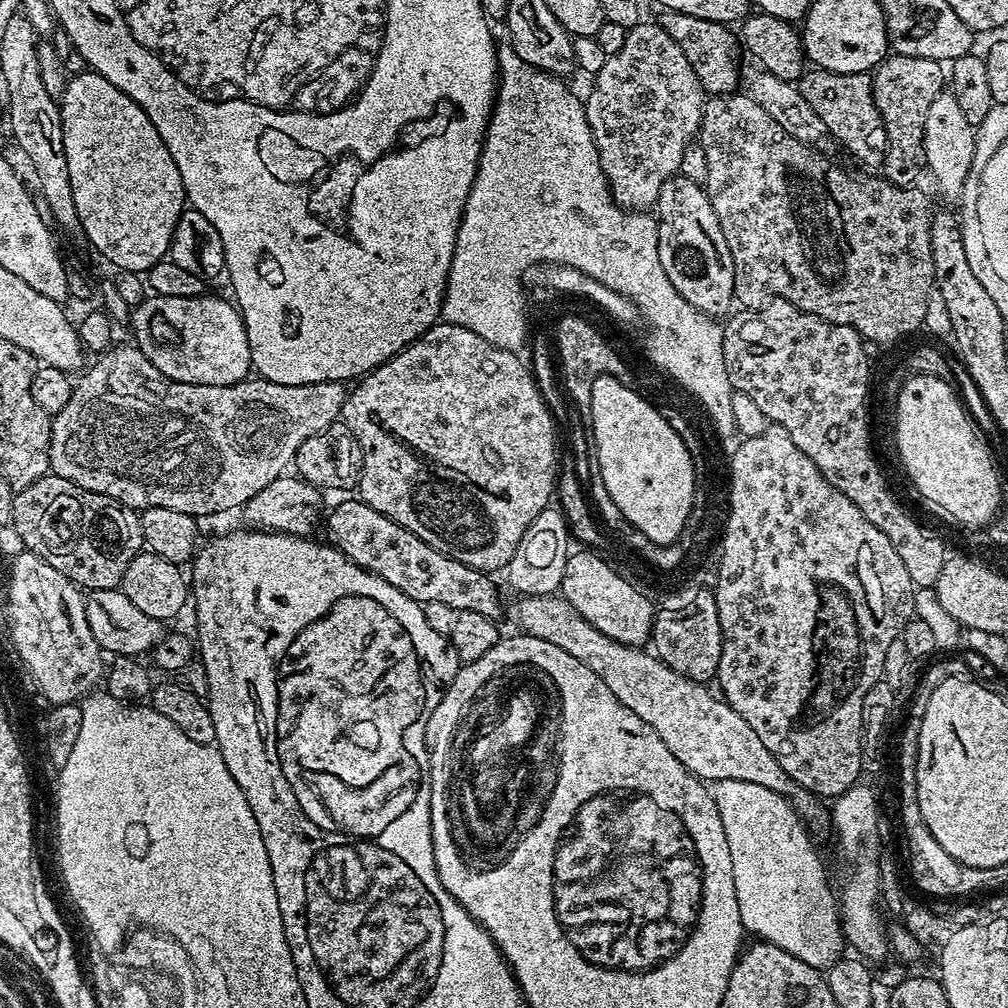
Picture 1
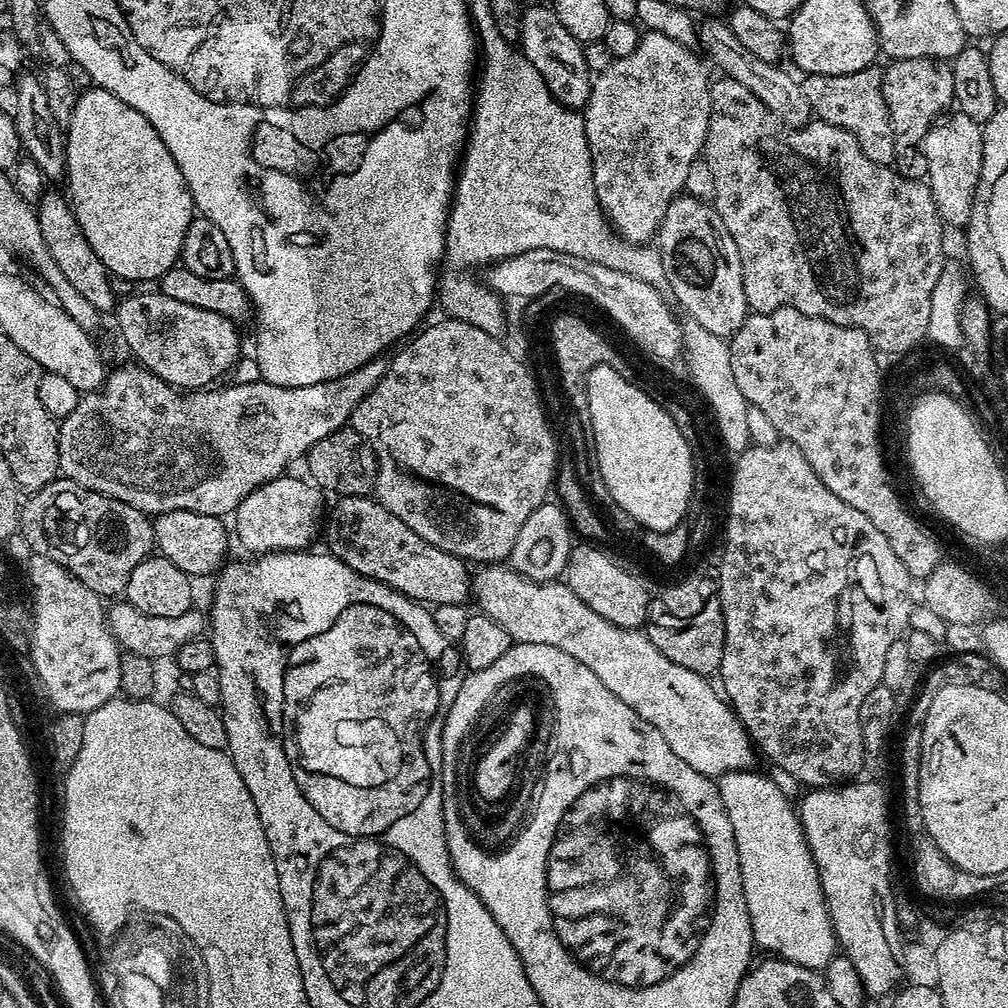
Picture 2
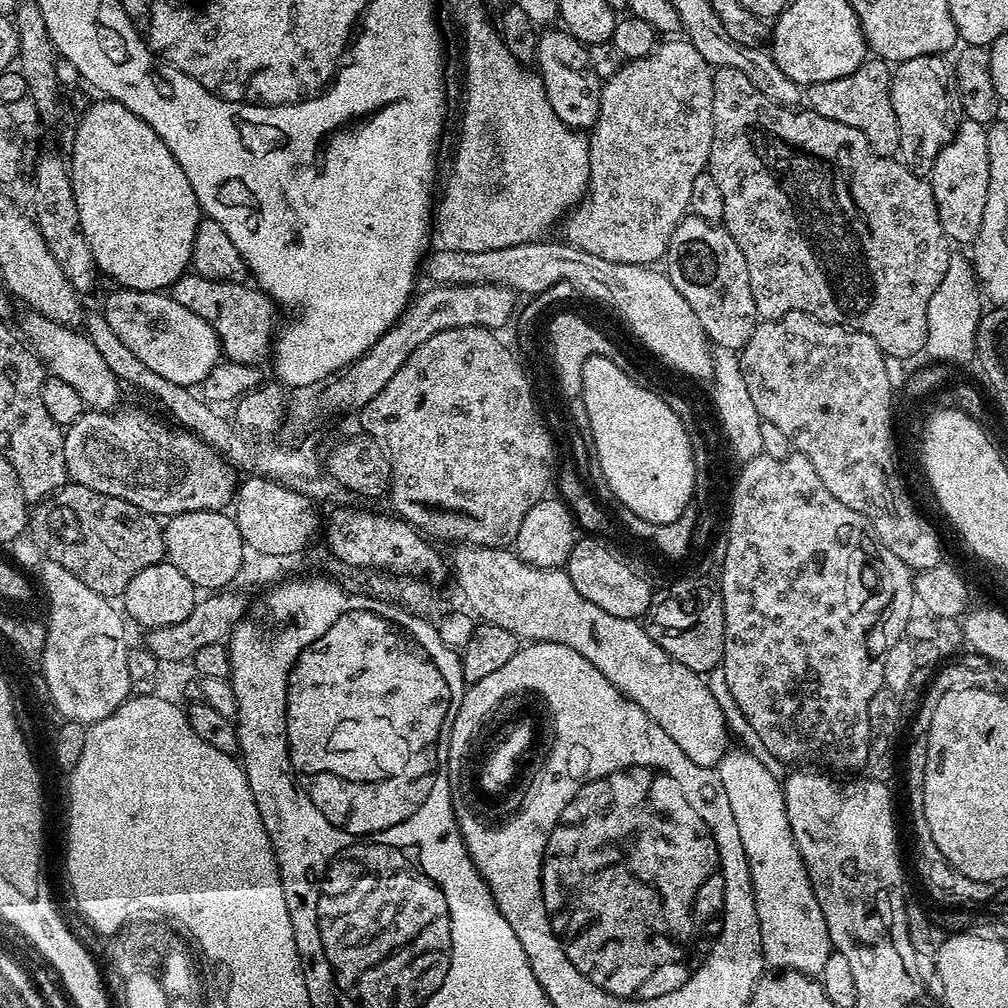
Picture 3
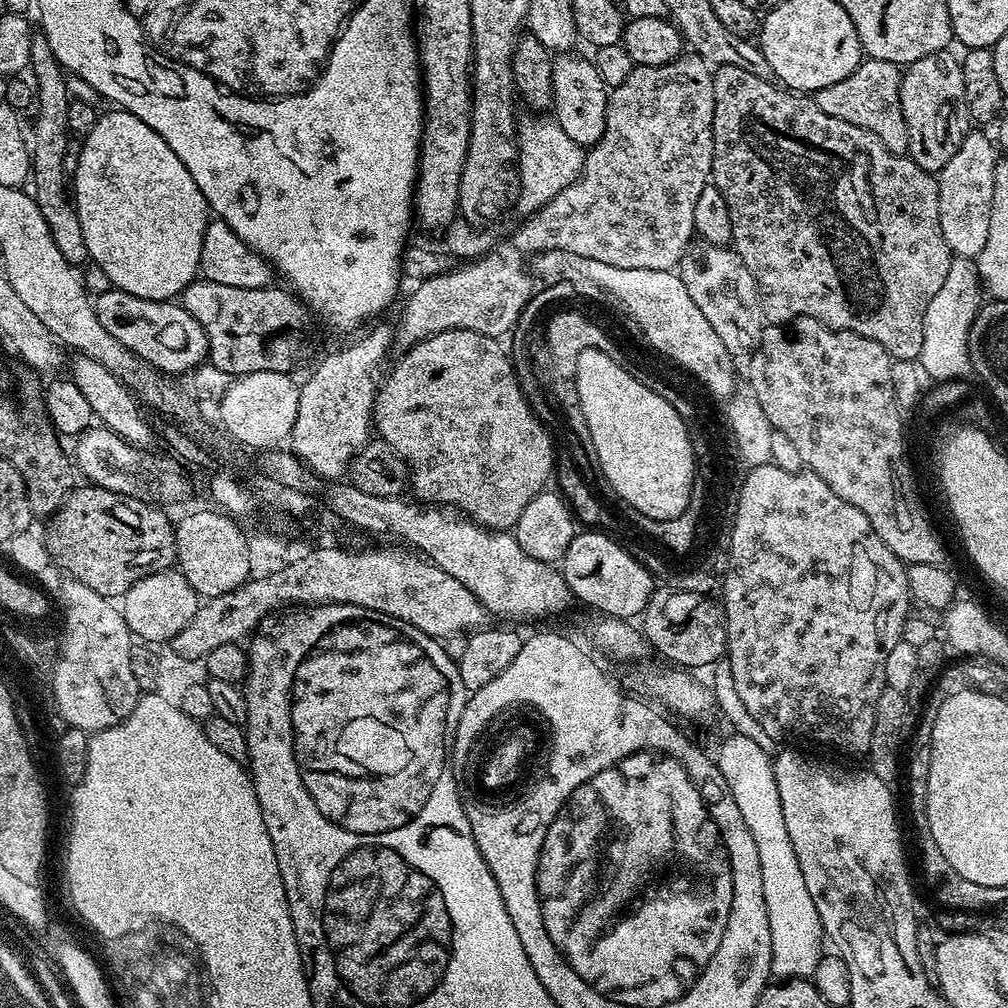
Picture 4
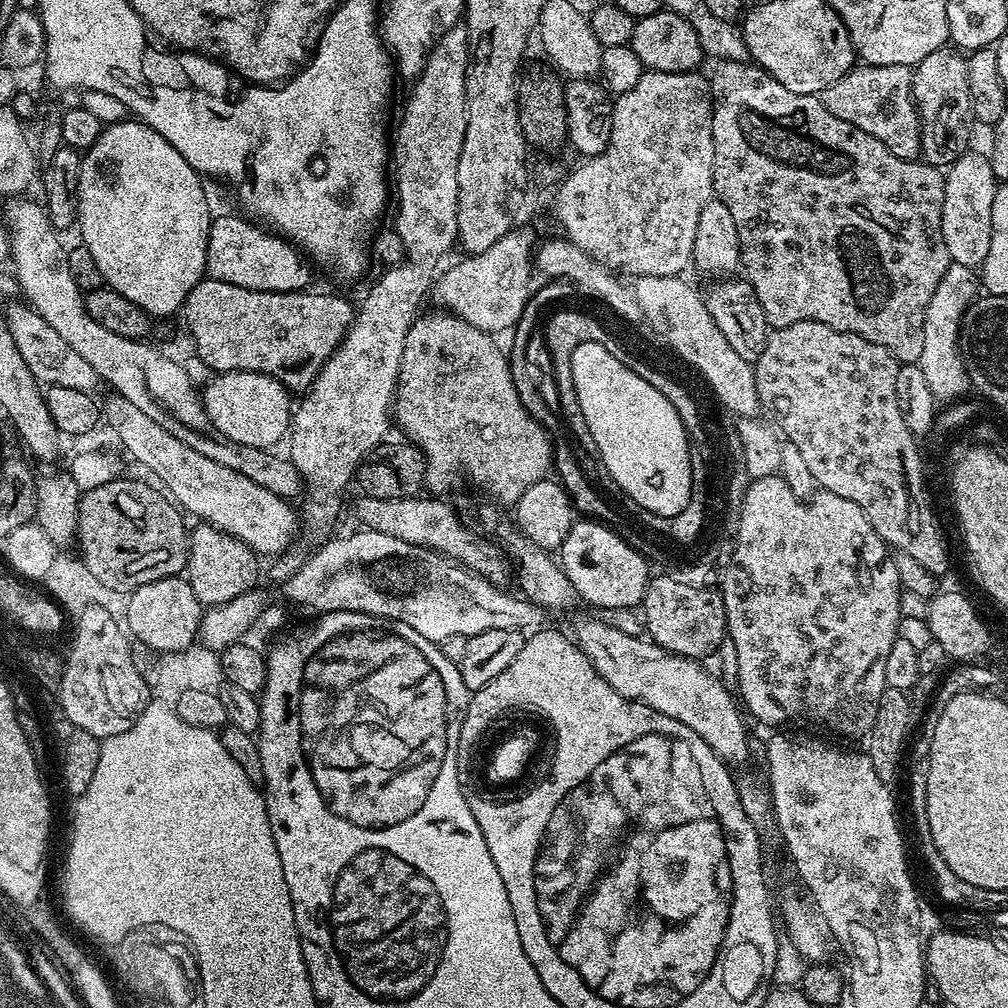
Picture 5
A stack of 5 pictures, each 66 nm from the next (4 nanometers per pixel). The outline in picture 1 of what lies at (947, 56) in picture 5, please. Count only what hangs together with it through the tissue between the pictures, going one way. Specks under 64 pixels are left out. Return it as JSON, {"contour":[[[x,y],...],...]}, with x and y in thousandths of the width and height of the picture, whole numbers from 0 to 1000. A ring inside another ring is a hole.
{"contour":[[[882,54],[867,69],[865,75],[865,96],[871,105],[871,113],[877,118],[879,133],[881,134],[881,151],[877,155],[875,164],[876,178],[884,183],[890,183],[896,187],[908,184],[913,170],[918,170],[917,161],[917,122],[919,121],[919,109],[923,109],[923,101],[931,97],[933,91],[938,87],[938,71],[935,68],[934,61],[923,58],[907,58],[906,56],[890,56]]]}

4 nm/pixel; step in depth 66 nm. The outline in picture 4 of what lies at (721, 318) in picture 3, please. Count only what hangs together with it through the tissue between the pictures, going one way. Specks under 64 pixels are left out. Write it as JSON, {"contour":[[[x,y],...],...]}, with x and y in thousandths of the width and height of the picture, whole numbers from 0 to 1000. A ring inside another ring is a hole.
{"contour":[[[695,239],[680,251],[674,260],[673,271],[685,295],[709,326],[720,347],[728,355],[746,352],[755,341],[760,318],[751,282],[729,247]]]}

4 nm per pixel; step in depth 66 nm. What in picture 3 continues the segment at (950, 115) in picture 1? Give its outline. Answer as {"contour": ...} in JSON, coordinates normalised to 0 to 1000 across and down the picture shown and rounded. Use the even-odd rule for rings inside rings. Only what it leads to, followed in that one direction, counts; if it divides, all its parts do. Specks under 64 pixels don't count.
{"contour":[[[959,117],[952,120],[946,137],[937,144],[923,172],[931,216],[941,239],[963,243],[974,228],[974,212],[978,212],[978,196],[982,185],[981,128]]]}

